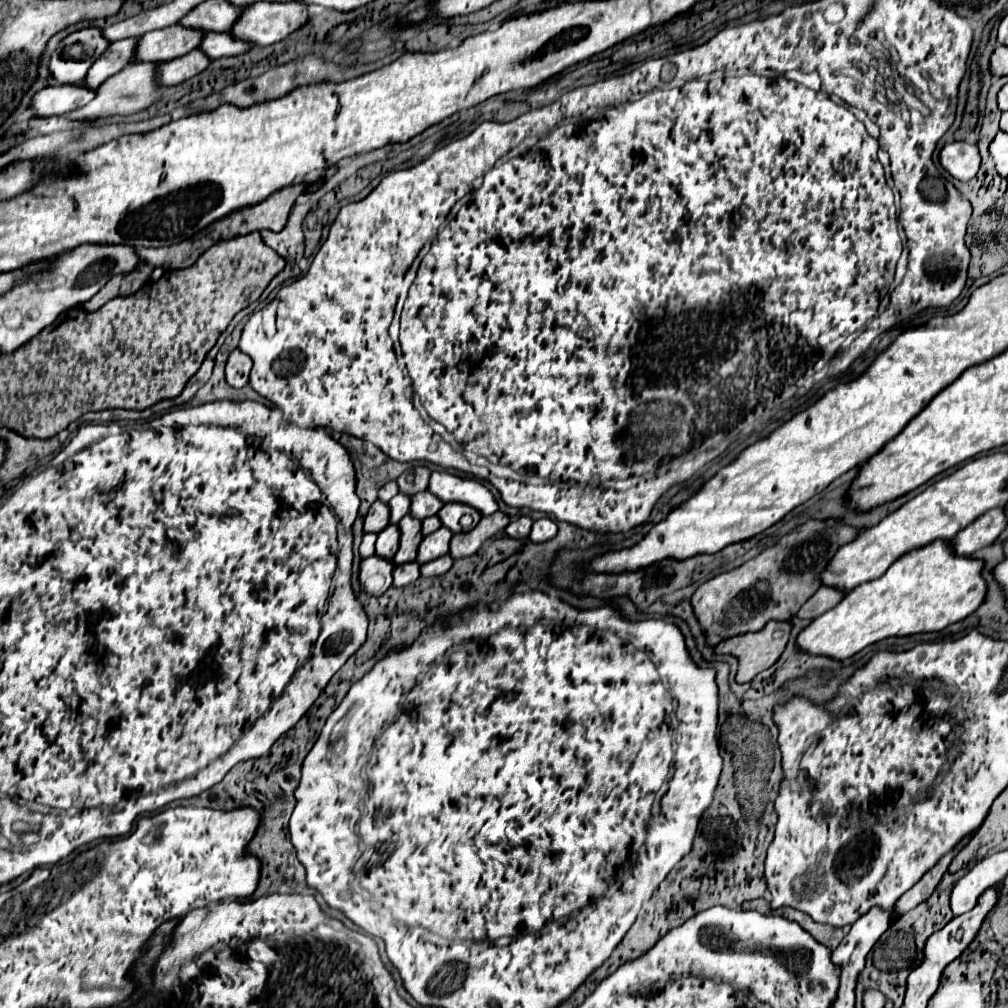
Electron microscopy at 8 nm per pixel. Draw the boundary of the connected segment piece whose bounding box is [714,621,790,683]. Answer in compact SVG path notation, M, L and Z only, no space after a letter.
M770 621L758 633L744 633L724 639L714 647L714 653L734 655L738 659L738 683L752 681L760 671L776 663L790 635L788 621Z

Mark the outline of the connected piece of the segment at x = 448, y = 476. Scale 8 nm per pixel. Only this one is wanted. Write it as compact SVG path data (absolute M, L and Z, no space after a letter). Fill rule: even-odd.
M434 471L430 477L430 487L434 495L438 495L444 503L458 501L478 509L482 515L492 515L498 511L498 503L492 493L474 479L464 479L448 471Z

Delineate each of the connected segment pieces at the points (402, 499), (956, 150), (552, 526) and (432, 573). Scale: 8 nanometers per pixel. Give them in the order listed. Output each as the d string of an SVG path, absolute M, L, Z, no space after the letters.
M398 493L390 503L390 521L392 523L398 523L408 511L410 511L410 497L408 495L404 495L404 493Z
M954 141L944 145L944 149L940 151L940 163L954 179L968 181L980 169L980 153L972 143Z
M544 517L544 519L536 519L536 521L534 521L532 531L530 531L528 537L530 537L534 543L544 543L544 541L552 539L554 535L556 535L556 523L554 523L552 519Z
M446 553L446 555L442 555L442 557L438 557L438 559L430 561L430 563L424 563L424 565L420 567L420 573L422 573L422 577L436 577L436 575L444 575L444 573L452 567L452 563L454 563L454 559Z

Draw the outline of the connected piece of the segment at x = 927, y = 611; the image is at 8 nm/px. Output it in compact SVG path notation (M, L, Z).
M934 541L928 547L914 549L902 555L880 579L858 585L836 607L812 619L800 631L796 647L808 655L844 661L886 637L942 631L968 617L984 601L986 583L980 577L982 565L978 559L952 555L948 541Z

